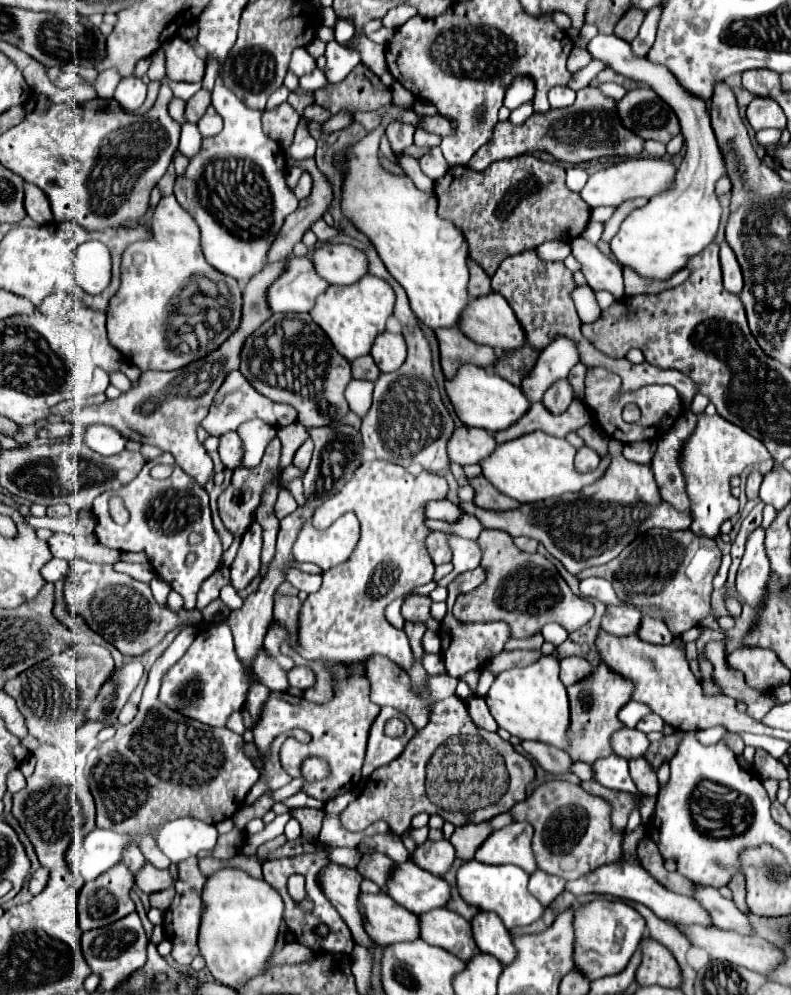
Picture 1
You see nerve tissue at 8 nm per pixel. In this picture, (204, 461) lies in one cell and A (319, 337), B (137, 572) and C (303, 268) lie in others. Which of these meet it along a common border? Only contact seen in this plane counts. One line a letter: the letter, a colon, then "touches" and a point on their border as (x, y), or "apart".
A: touches (246, 337)
B: apart
C: touches (269, 286)

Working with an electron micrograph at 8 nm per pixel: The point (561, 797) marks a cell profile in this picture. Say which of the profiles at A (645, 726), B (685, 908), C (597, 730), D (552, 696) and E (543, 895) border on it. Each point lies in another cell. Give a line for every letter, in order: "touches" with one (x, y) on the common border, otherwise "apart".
A: apart
B: touches (595, 869)
C: apart
D: apart
E: touches (551, 874)

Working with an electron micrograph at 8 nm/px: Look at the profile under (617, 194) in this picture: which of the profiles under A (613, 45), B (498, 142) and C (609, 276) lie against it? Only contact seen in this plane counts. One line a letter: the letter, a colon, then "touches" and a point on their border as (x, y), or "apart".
A: touches (665, 188)
B: touches (633, 156)
C: apart

